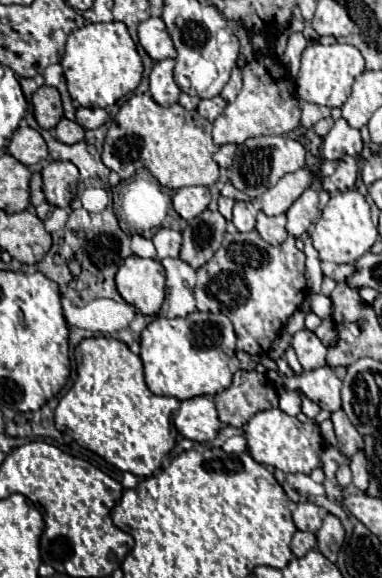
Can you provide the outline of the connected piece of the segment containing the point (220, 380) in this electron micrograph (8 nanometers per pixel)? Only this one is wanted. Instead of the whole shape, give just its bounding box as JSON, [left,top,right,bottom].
[141,311,235,401]

